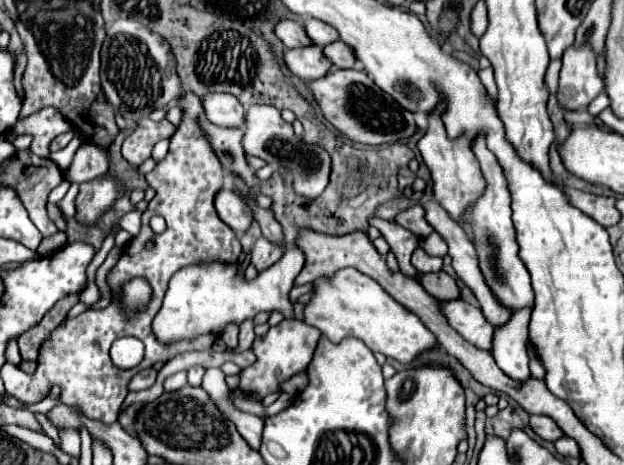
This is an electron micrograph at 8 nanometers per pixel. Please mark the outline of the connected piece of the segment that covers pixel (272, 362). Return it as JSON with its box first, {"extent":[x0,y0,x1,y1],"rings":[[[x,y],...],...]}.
{"extent":[241,320,321,398],"rings":[[[283,320],[279,326],[273,326],[265,338],[257,338],[253,342],[253,352],[257,354],[257,362],[251,368],[241,370],[241,384],[243,390],[257,392],[259,398],[265,398],[271,392],[279,390],[279,382],[285,378],[303,372],[307,364],[313,358],[313,352],[317,348],[317,340],[321,338],[321,332],[317,328],[307,326],[301,320]]]}

